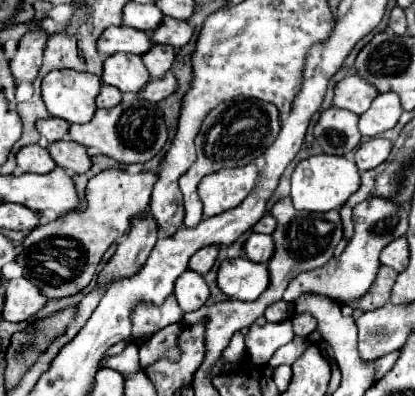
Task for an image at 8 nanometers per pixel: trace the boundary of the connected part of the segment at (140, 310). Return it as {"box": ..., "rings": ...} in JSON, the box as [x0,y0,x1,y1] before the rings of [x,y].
{"box":[125,296,183,342],"rings":[[[167,296],[167,300],[161,306],[155,304],[137,304],[131,312],[131,336],[125,342],[137,342],[145,336],[151,336],[159,332],[161,328],[175,324],[183,318],[183,310],[179,308],[175,296]]]}

